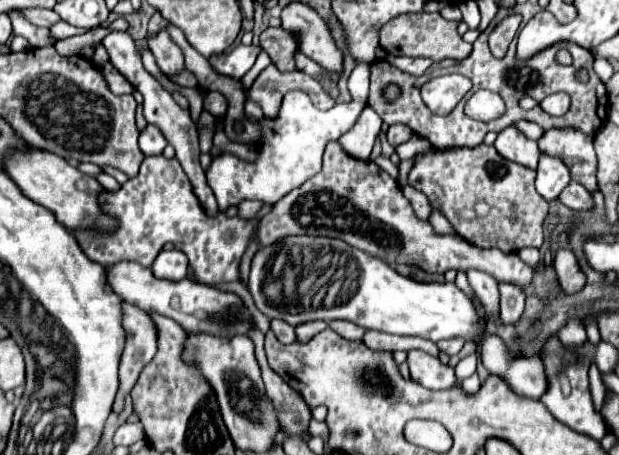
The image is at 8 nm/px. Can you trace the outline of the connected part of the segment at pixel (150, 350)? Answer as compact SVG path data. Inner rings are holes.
M132 304L122 306L122 326L126 330L126 346L122 350L120 368L118 368L119 390L112 406L116 413L122 411L124 396L136 384L142 368L156 354L156 326L144 310L138 310Z

